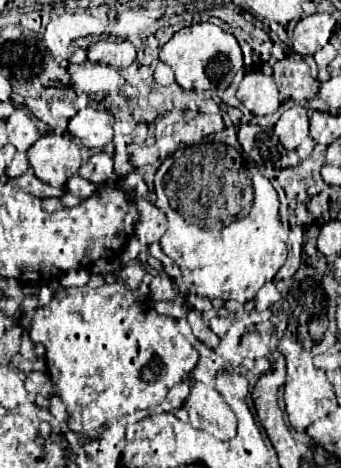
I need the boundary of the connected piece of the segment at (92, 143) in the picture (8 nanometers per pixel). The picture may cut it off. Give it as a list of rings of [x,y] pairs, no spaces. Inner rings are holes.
[[[80,109],[72,119],[68,119],[68,131],[82,141],[88,149],[102,149],[112,139],[114,117],[106,109]]]

